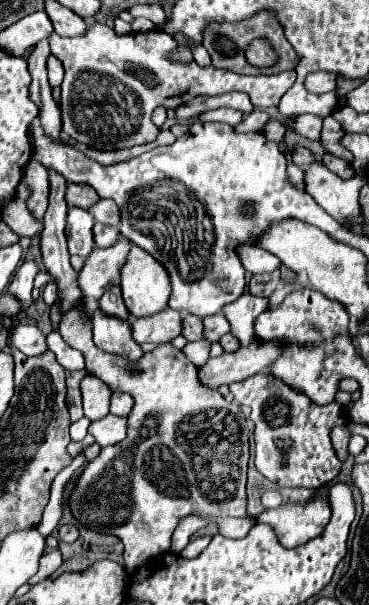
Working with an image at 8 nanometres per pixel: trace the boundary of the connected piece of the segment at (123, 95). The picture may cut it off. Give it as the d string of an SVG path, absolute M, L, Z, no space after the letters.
M94 22L88 26L86 34L76 36L76 38L60 38L56 32L48 36L48 42L52 46L52 54L62 60L64 66L64 82L62 82L62 132L66 136L74 138L76 142L88 144L90 148L96 150L118 150L118 148L132 148L136 144L148 144L158 136L158 128L152 124L150 116L156 106L164 108L178 108L194 98L194 94L224 94L224 92L246 92L250 96L250 102L256 108L268 108L268 106L278 106L280 98L284 92L294 84L296 72L280 72L280 74L256 74L256 76L242 76L230 70L218 70L214 66L200 68L188 64L180 66L174 62L166 60L166 54L176 46L176 42L160 32L140 32L140 34L126 34L118 36L110 26Z

